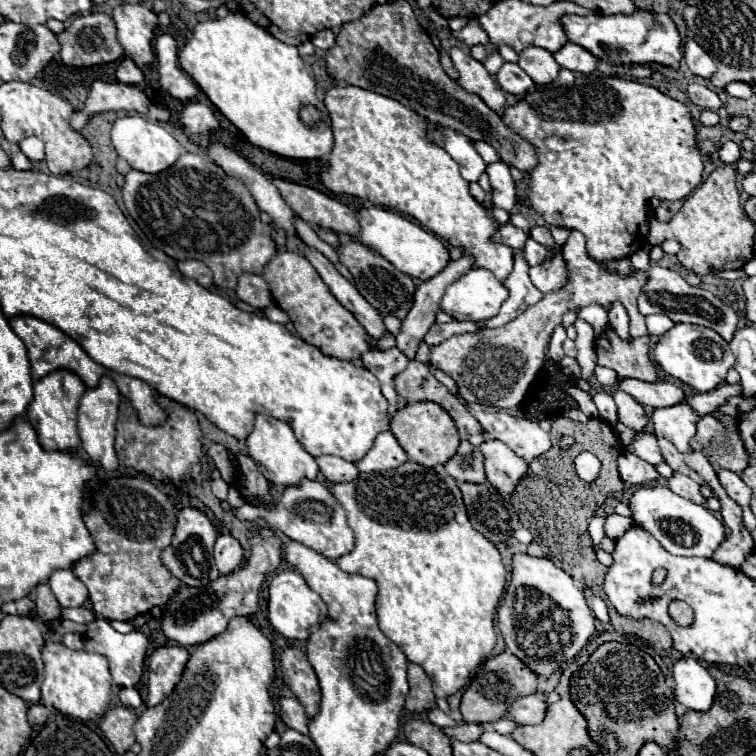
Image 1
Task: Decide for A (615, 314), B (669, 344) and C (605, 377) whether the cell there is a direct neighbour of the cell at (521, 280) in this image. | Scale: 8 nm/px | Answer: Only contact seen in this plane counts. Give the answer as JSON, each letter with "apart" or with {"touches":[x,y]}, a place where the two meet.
{"A":"apart","B":"apart","C":"apart"}

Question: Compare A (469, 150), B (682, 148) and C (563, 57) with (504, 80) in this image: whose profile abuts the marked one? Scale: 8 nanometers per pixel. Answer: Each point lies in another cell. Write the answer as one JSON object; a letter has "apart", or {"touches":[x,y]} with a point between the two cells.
{"A":"apart","B":{"touches":[528,91]},"C":"apart"}

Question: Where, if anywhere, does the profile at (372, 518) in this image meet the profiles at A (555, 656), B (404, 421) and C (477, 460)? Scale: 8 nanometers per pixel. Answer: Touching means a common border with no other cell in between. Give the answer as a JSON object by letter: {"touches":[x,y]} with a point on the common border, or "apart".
{"A":{"touches":[500,601]},"B":{"touches":[420,464]},"C":{"touches":[453,477]}}

